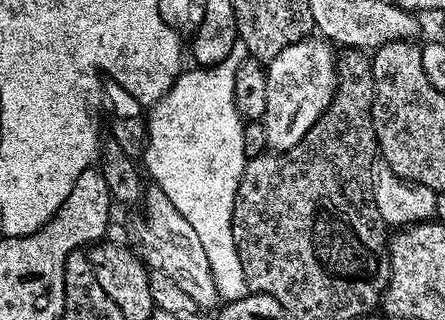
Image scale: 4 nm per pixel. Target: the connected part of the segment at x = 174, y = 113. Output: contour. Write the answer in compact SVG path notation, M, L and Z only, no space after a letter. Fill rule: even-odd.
M238 38L230 54L222 62L192 66L189 72L188 69L181 71L171 90L157 104L151 105L149 112L152 113L146 116L148 147L142 157L147 175L156 179L153 180L155 185L164 191L166 198L170 198L174 210L178 210L178 214L182 214L182 218L186 218L186 222L190 222L190 227L198 233L202 250L206 250L206 258L210 262L210 274L214 274L217 297L224 302L247 296L250 291L246 274L242 274L242 258L238 258L232 233L236 191L246 163L243 156L243 132L246 124L240 119L234 106L234 78L238 74L236 60L246 59L249 59L248 47L244 40Z

